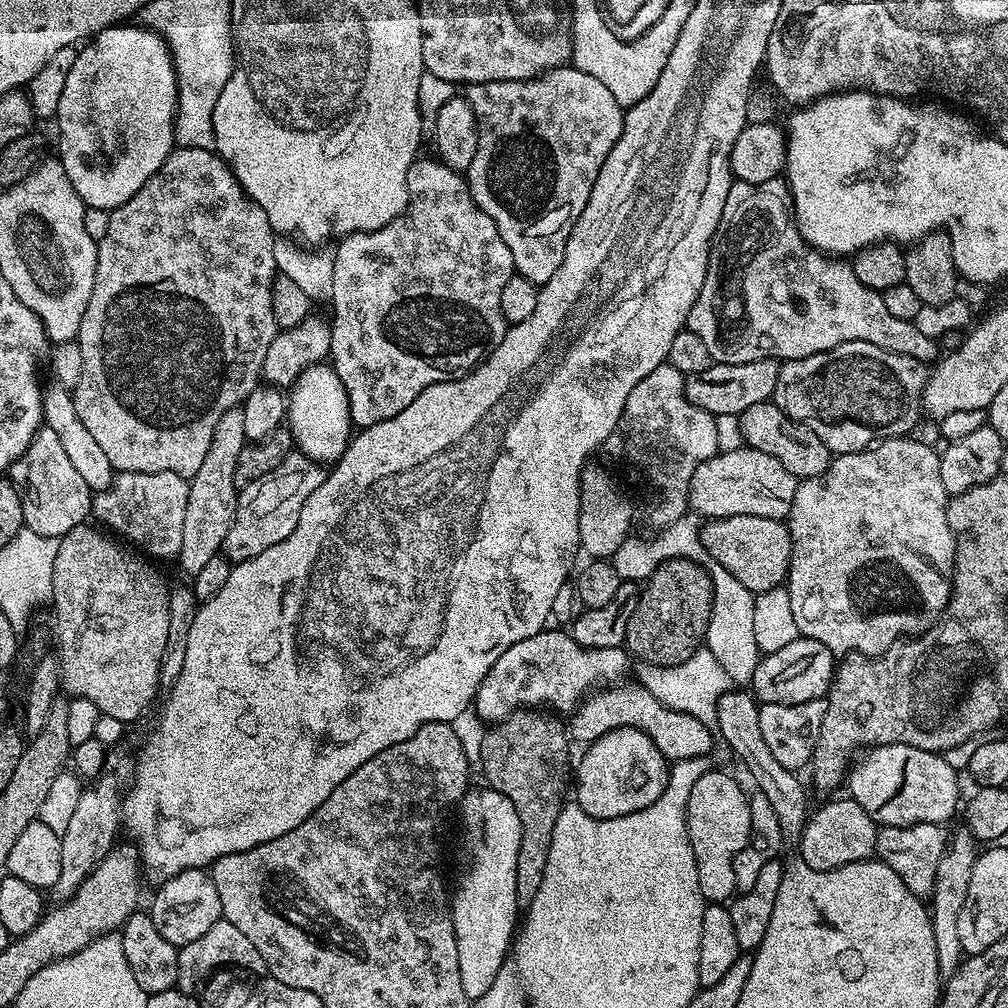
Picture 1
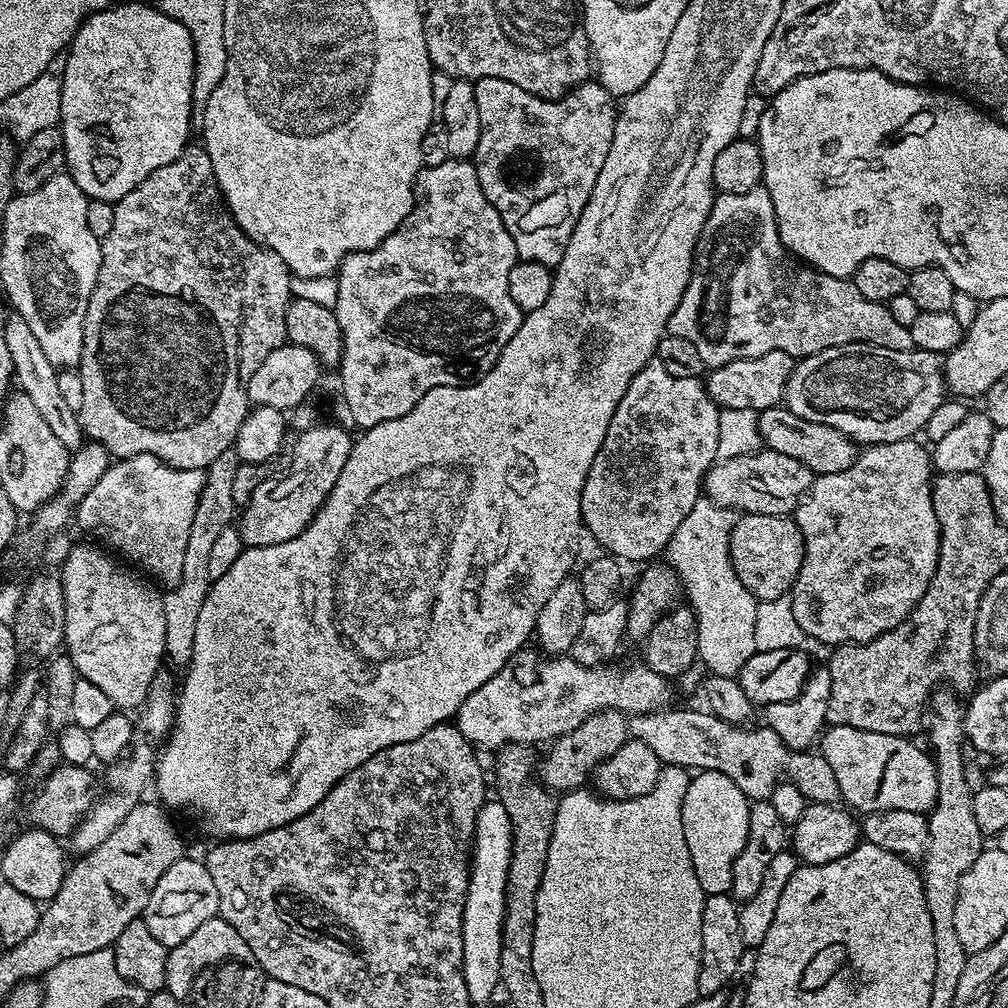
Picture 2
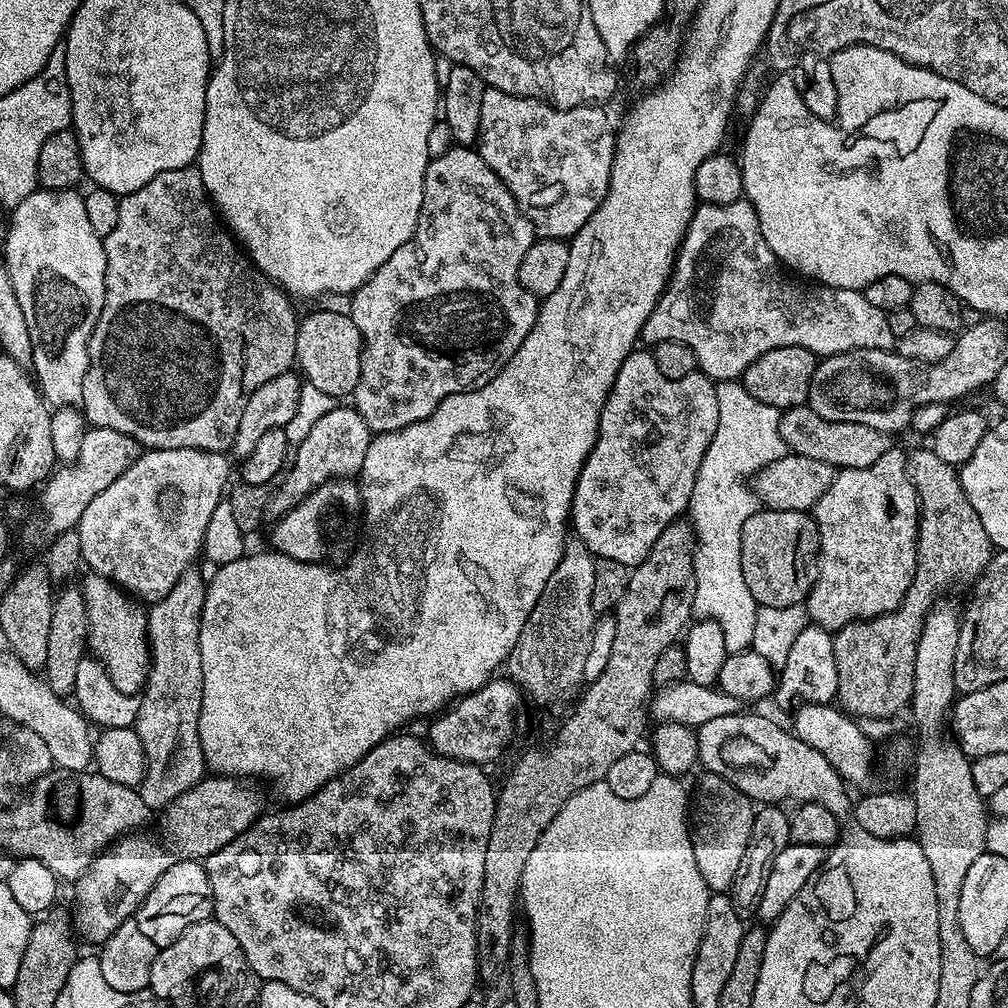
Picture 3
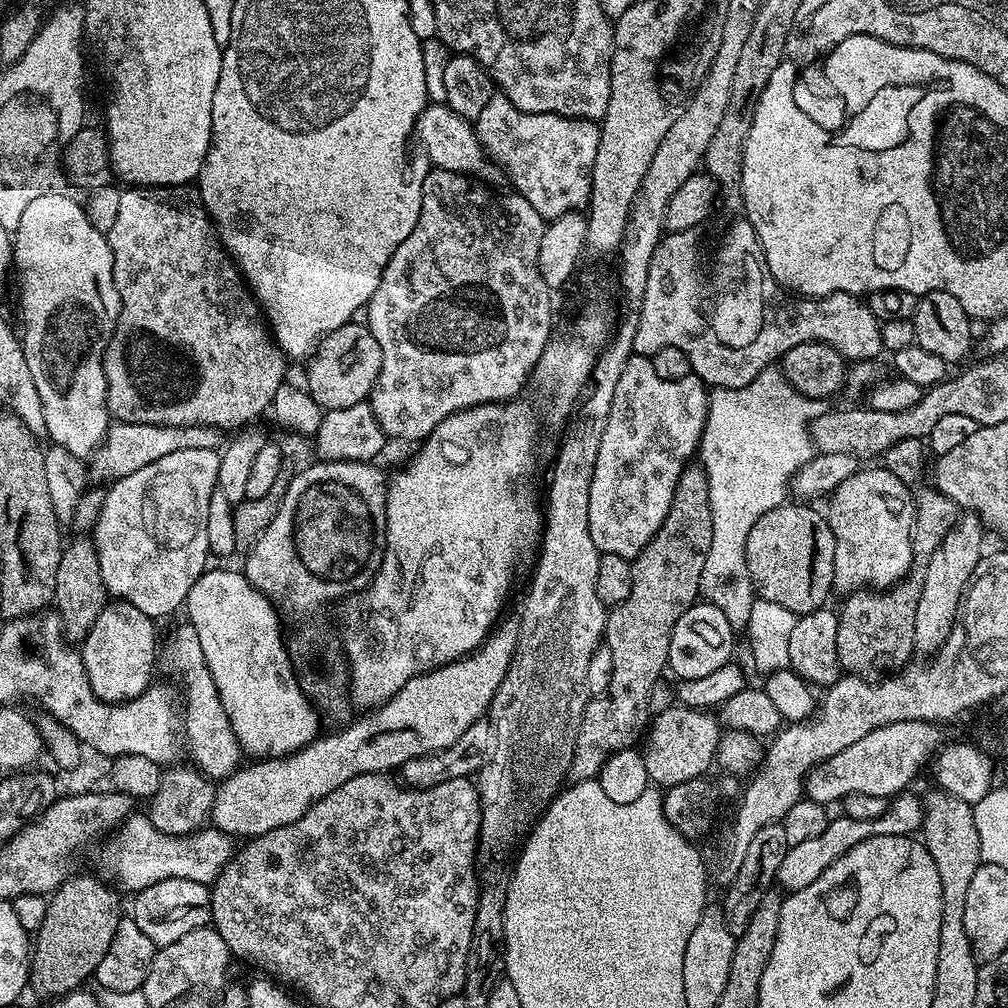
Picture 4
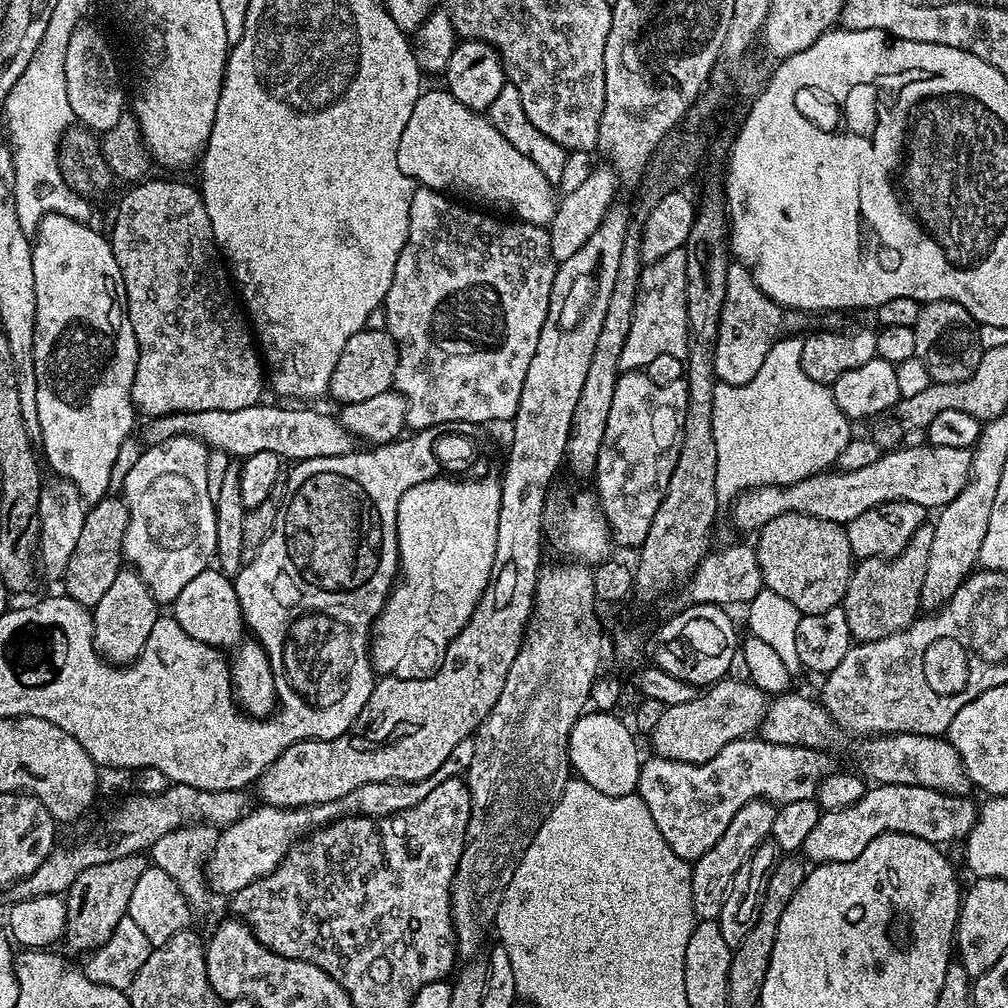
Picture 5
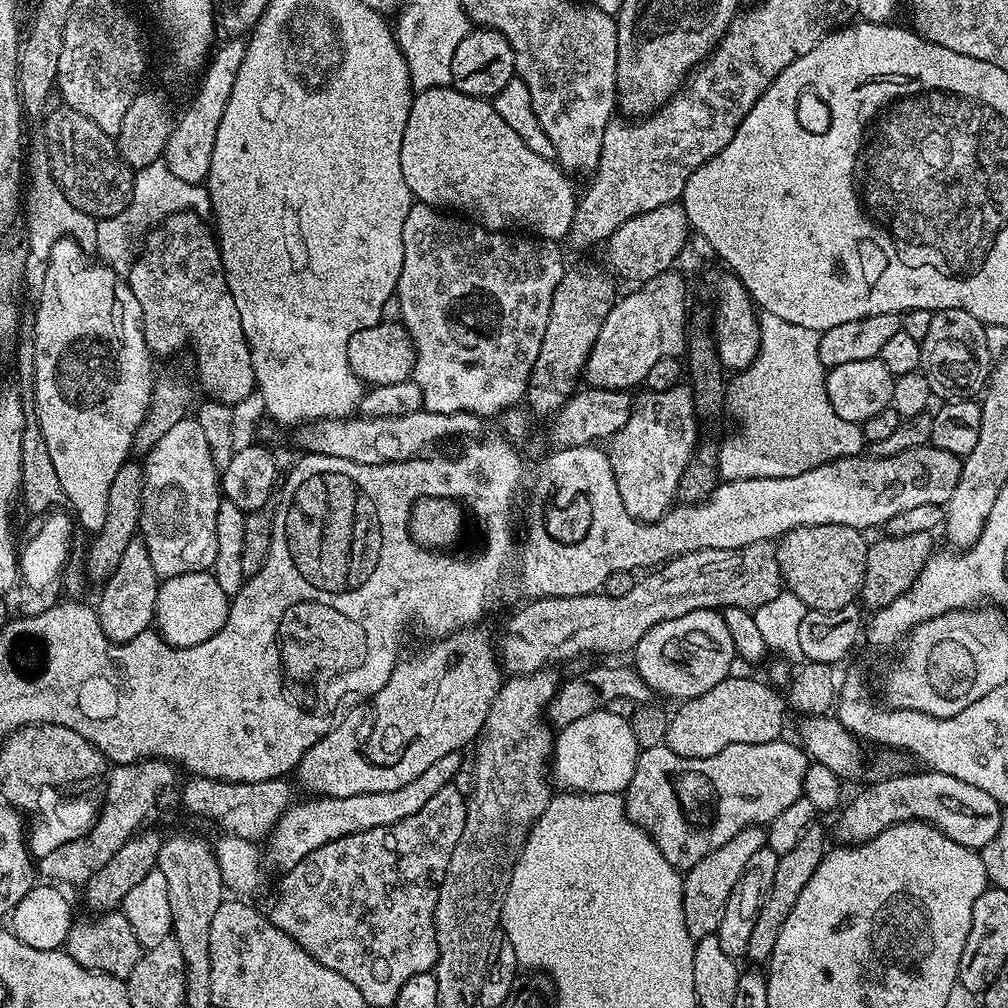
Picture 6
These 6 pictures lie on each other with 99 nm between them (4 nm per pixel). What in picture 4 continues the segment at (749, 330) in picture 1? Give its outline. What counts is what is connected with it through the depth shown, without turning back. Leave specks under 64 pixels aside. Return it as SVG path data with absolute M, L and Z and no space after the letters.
M695 231L671 232L661 239L654 250L654 258L650 258L650 270L646 274L646 294L642 298L638 330L634 334L635 355L651 358L666 346L678 346L688 355L693 373L705 385L712 388L741 388L754 382L754 378L758 378L764 368L773 367L784 357L786 350L794 346L810 342L825 344L841 352L848 362L876 360L884 352L881 321L876 319L861 297L851 296L848 292L835 292L815 298L789 294L777 285L772 276L764 276L764 280L760 280L760 268L748 268L748 284L752 284L752 308L748 308L748 312L752 312L752 328L760 328L760 324L768 324L768 320L772 320L772 324L776 324L776 332L756 332L756 340L752 340L752 344L742 344L742 348L732 348L727 340L720 344L725 339L721 321L708 321L707 314L700 309L700 248L696 245L696 235Z

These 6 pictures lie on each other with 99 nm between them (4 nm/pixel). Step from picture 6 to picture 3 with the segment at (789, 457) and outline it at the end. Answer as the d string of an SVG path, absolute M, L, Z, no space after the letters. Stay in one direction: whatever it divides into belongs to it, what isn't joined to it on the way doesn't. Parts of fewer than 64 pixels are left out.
M721 380L716 384L716 397L718 398L718 430L714 430L714 438L710 442L710 446L706 450L706 458L702 458L702 466L698 466L698 478L694 482L694 494L690 498L688 503L687 515L690 517L690 523L692 531L696 537L695 550L693 552L692 561L695 568L695 594L694 594L694 606L692 607L693 615L697 619L712 620L718 623L724 634L724 644L729 655L738 652L747 651L753 642L754 626L756 624L756 611L758 605L753 598L750 590L747 589L745 578L742 576L742 564L741 564L741 538L742 538L742 526L746 522L746 518L750 518L754 513L758 511L758 501L756 499L755 491L751 487L748 488L744 485L744 480L751 481L755 477L756 473L761 468L770 466L770 462L774 462L778 458L782 458L786 454L784 443L782 442L782 434L780 433L780 413L781 409L770 406L766 402L762 402L758 398L754 398L744 388L743 383L734 380Z

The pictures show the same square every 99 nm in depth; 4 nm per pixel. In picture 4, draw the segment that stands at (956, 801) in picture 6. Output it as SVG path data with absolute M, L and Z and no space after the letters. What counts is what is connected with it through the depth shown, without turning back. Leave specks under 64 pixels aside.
M897 795L889 803L888 809L876 820L855 820L843 814L833 815L828 821L826 830L822 830L822 834L808 839L807 842L798 842L788 847L786 858L782 858L782 866L778 866L776 871L775 883L781 884L779 887L785 893L797 892L810 886L810 882L814 882L814 878L818 878L818 874L822 874L822 870L826 870L831 864L838 862L838 858L842 858L842 854L846 854L858 842L862 842L866 838L871 836L912 836L919 833L924 822L924 806L919 795L917 797L908 795Z

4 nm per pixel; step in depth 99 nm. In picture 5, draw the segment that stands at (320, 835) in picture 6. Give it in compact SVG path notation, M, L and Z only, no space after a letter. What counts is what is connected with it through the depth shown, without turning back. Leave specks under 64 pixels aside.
M469 738L458 742L458 746L454 746L454 751L450 754L450 758L446 758L446 762L442 762L442 766L438 766L438 770L434 770L434 774L430 774L421 780L370 782L366 786L358 786L358 790L354 790L334 802L322 802L321 804L306 806L305 808L270 808L259 806L260 808L256 809L255 807L238 822L219 829L216 845L211 854L209 854L206 865L206 879L211 891L213 893L221 892L225 898L235 896L238 890L250 886L250 882L254 882L258 878L273 872L284 861L286 854L292 849L293 844L297 840L304 839L304 837L312 832L317 832L318 829L326 827L327 824L333 824L334 821L341 820L344 816L375 816L379 818L381 816L392 816L395 812L401 812L402 810L410 810L410 806L418 806L418 802L422 798L426 798L426 794L430 794L430 790L434 790L434 786L439 786L442 782L446 782L446 778L454 778L455 776L467 773L468 767L474 762L475 749L475 739Z

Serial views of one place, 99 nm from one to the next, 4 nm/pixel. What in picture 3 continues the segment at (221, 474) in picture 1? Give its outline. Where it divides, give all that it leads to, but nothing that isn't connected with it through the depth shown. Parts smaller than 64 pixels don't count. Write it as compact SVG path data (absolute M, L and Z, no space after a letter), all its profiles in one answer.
M188 568L174 584L174 590L147 609L148 647L152 663L148 666L148 681L142 689L134 729L145 751L145 774L138 791L149 810L167 809L174 798L195 788L206 775L204 751L200 745L204 685L200 623L206 580L200 577L198 568Z

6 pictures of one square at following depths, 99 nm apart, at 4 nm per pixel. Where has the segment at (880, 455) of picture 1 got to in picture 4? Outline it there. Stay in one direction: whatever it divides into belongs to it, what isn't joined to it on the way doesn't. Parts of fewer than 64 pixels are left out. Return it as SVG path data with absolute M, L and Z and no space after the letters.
M876 466L861 467L859 472L855 472L850 478L846 478L846 482L842 482L842 486L838 486L827 501L827 504L829 503L828 508L826 507L828 525L830 526L830 530L834 530L834 542L836 543L836 549L834 550L834 582L832 586L837 593L844 592L843 594L851 594L865 590L891 588L893 584L897 584L900 580L904 579L904 575L908 573L912 565L912 522L916 518L913 489L908 489L903 484L905 481L893 469L883 466L877 466L877 468L872 467Z

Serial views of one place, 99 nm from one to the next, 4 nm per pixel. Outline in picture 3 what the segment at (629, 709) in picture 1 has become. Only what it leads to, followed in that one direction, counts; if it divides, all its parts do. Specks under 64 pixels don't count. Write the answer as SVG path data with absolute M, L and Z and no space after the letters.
M739 712L734 715L712 718L710 721L704 723L696 730L696 735L698 740L698 760L701 765L704 764L704 770L711 775L720 776L724 780L730 782L736 789L746 794L749 800L758 804L770 806L773 804L783 803L784 801L782 800L784 799L796 800L792 802L801 804L805 803L806 799L808 798L808 756L812 756L812 752L814 752L815 749L812 746L807 746L806 742L802 742L801 739L798 739L795 733L792 733L789 729L785 728L784 730L776 721L772 720L770 717L764 716L762 714L746 714L746 712Z

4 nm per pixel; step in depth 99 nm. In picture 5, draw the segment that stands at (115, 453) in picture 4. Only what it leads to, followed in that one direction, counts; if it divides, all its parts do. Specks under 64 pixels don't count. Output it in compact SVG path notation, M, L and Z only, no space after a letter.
M261 402L246 406L242 410L198 410L197 412L171 412L151 421L152 424L142 433L149 445L161 444L179 436L193 436L216 449L228 453L232 458L243 458L269 452L280 457L281 461L299 462L310 458L330 458L345 456L353 451L354 437L341 426L335 415L315 412L312 406L292 406L279 408L276 404Z

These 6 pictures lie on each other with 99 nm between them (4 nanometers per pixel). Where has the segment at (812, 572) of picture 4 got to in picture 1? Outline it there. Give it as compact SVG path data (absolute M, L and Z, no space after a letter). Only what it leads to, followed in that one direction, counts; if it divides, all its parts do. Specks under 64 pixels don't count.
M757 516L708 520L701 527L700 540L704 543L705 553L752 593L781 587L787 581L788 568L792 565L792 536L784 520Z

